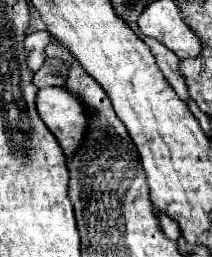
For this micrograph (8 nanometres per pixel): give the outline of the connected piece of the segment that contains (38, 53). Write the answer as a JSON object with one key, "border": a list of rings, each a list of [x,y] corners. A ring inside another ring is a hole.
{"border":[[[35,31],[35,33],[27,35],[25,47],[29,53],[29,65],[33,71],[37,71],[45,61],[45,47],[49,45],[49,39],[51,39],[51,35],[47,31]]]}

